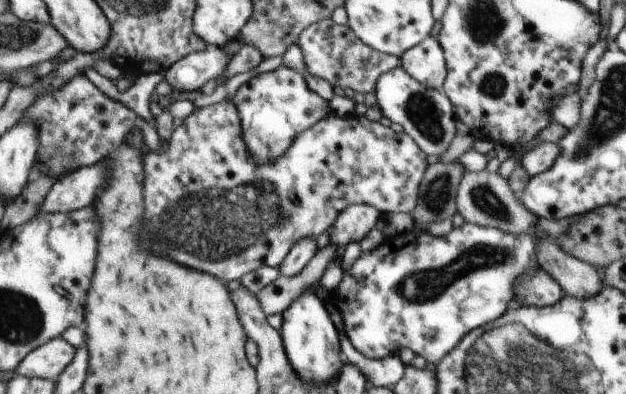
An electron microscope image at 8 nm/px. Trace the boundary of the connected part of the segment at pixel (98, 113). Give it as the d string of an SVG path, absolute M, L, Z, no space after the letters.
M77 75L60 89L39 95L34 104L24 112L22 120L36 123L40 129L40 145L34 174L49 175L54 181L76 171L81 166L91 166L91 164L105 161L113 152L126 143L125 139L130 136L129 132L133 128L139 128L143 132L145 142L151 151L162 153L165 149L168 149L169 144L164 142L154 123L154 119L139 116L120 100L109 98L85 75Z

